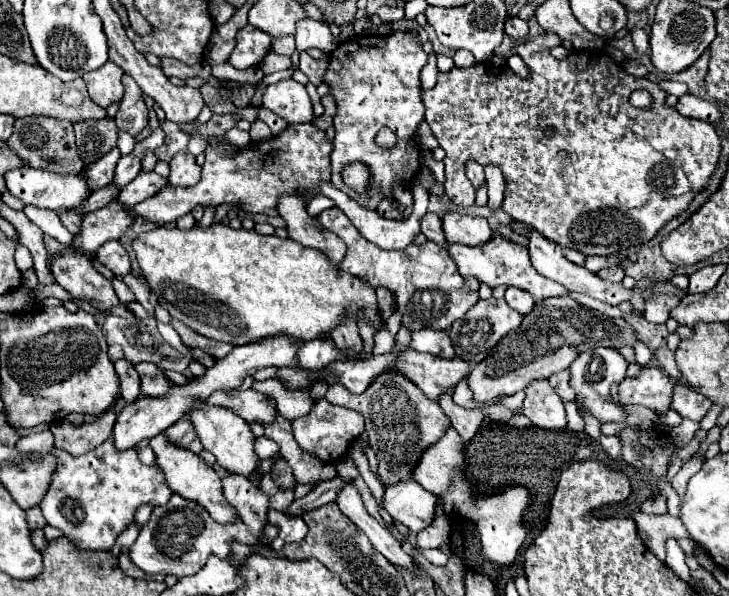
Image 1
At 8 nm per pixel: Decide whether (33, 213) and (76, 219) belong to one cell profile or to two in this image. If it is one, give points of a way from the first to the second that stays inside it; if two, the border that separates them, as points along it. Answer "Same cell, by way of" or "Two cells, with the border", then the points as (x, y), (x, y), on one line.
Two cells, with the border (58, 213), (58, 216), (60, 217), (62, 224), (64, 224), (64, 226), (70, 231), (70, 234), (73, 234), (75, 237)

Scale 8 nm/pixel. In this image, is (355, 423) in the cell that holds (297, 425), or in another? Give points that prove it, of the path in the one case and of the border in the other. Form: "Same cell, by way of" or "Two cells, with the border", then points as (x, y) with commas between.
Same cell, by way of (339, 425)

